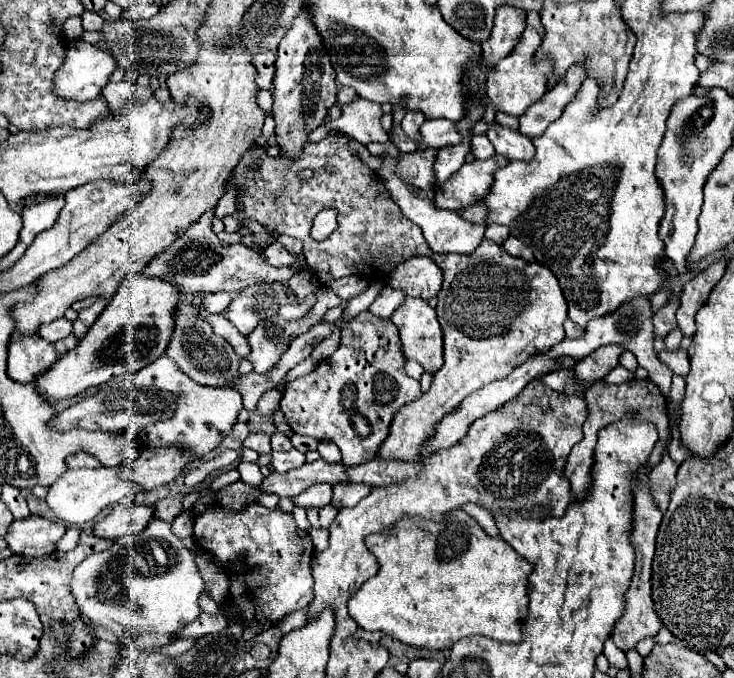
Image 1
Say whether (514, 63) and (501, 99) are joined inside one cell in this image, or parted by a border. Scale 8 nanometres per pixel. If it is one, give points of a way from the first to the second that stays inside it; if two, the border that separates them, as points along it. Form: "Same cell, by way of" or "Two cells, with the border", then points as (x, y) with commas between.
Same cell, by way of (511, 80)

